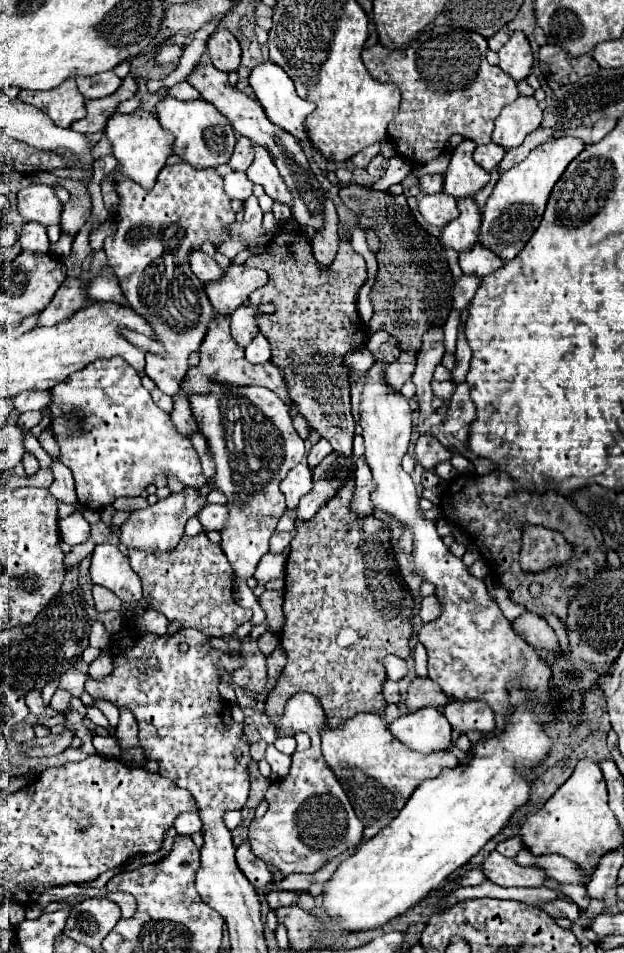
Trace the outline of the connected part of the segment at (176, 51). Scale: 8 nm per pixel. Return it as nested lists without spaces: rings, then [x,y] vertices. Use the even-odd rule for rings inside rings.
[[[171,40],[167,44],[163,44],[155,56],[155,64],[165,64],[165,62],[177,62],[181,58],[181,46],[173,44]]]

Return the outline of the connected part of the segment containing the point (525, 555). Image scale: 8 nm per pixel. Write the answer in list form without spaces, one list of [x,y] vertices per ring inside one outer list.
[[[527,526],[523,532],[521,566],[527,572],[539,572],[553,564],[563,564],[573,554],[573,548],[565,542],[559,532],[547,530],[543,526]]]

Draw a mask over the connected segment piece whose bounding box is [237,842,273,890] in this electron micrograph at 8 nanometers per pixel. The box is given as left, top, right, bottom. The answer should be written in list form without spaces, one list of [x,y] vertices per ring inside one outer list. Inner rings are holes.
[[[247,842],[237,848],[237,866],[257,890],[265,888],[273,880],[271,872],[267,870],[267,864],[251,854],[251,848]]]

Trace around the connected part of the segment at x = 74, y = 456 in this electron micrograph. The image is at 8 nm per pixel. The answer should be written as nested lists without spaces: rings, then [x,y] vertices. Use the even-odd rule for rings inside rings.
[[[115,356],[111,360],[97,360],[95,364],[89,364],[51,390],[53,404],[49,406],[49,412],[53,434],[59,444],[57,460],[71,470],[81,506],[101,510],[115,498],[139,496],[149,484],[153,484],[157,474],[163,474],[163,470],[169,470],[185,486],[203,488],[207,482],[207,478],[201,474],[201,462],[195,448],[187,438],[175,432],[169,414],[155,406],[149,390],[145,390],[139,380],[137,370],[123,358]]]

